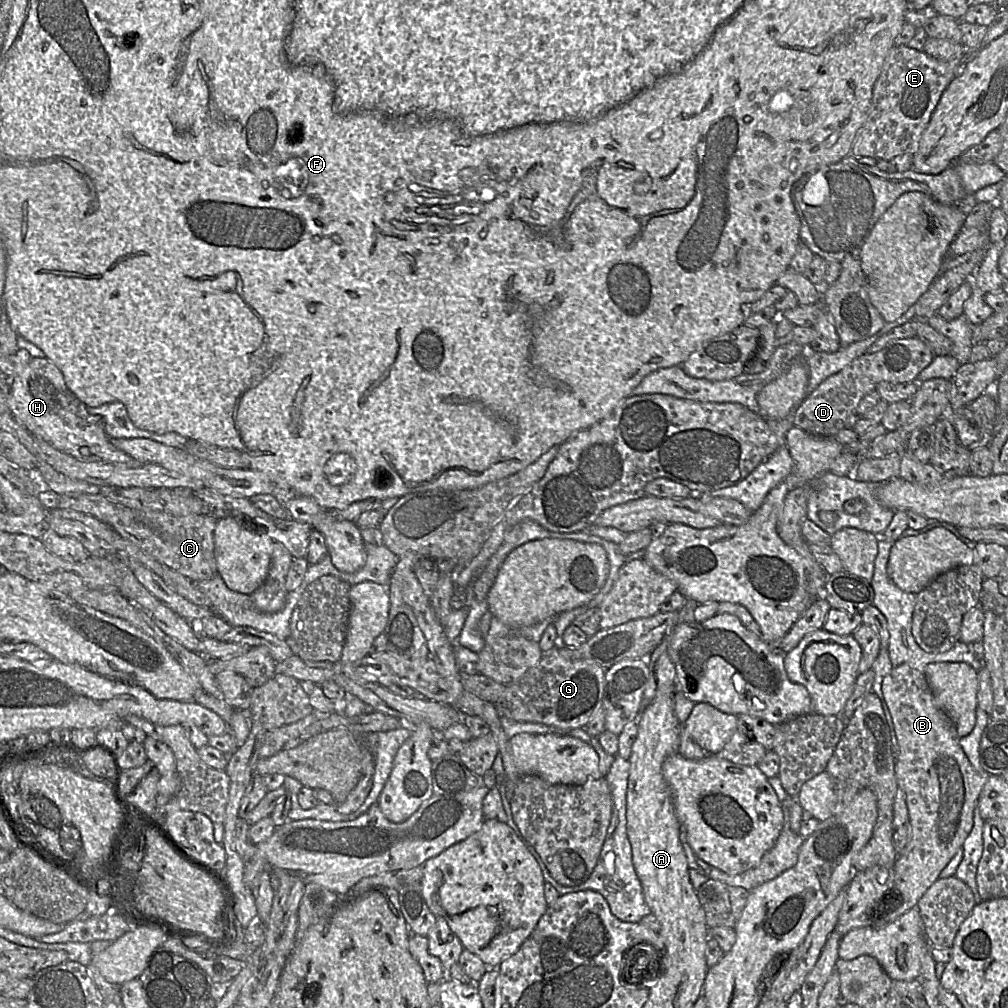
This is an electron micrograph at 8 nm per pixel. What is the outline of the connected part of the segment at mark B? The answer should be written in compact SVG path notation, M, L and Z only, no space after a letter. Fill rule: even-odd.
M903 663L893 667L883 679L882 694L890 712L894 730L891 730L892 752L896 760L895 776L897 785L906 796L911 825L911 838L905 849L897 856L894 864L894 887L886 901L886 909L880 903L874 912L873 927L882 928L915 907L926 890L939 878L957 850L962 847L973 827L974 809L980 792L989 774L976 771L959 744L960 737L949 716L935 703L924 673Z

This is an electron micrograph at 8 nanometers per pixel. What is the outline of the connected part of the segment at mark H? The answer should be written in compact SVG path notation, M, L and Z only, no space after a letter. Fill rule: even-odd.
M45 356L32 357L20 374L10 378L7 405L20 424L58 450L79 460L139 464L111 443L105 433L102 417L89 412L87 406L66 386L61 371Z

